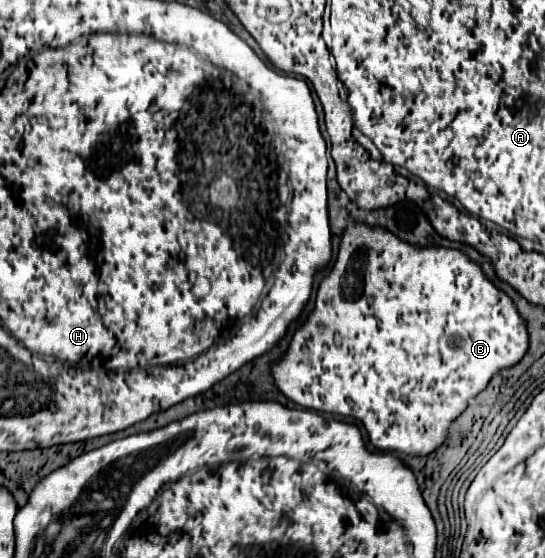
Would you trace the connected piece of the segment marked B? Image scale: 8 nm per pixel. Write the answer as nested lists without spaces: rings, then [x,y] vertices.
[[[353,223],[343,233],[339,257],[337,257],[331,273],[321,281],[321,285],[317,289],[317,307],[313,309],[309,319],[295,331],[293,341],[289,345],[289,351],[283,355],[281,361],[277,361],[271,367],[271,373],[273,373],[275,385],[279,387],[279,391],[285,393],[295,403],[299,403],[307,409],[313,409],[313,411],[335,413],[335,415],[343,415],[343,417],[351,417],[351,419],[361,421],[361,425],[369,433],[371,443],[377,449],[401,451],[405,455],[427,455],[443,443],[451,421],[457,419],[461,415],[461,411],[465,411],[469,399],[475,397],[479,391],[483,391],[485,385],[489,383],[489,379],[499,369],[515,365],[521,359],[521,355],[525,355],[527,345],[529,345],[527,327],[525,327],[521,315],[517,313],[513,301],[503,291],[499,291],[483,275],[483,271],[475,263],[469,261],[467,255],[459,253],[457,249],[443,249],[443,247],[417,249],[405,241],[399,241],[387,229]]]

